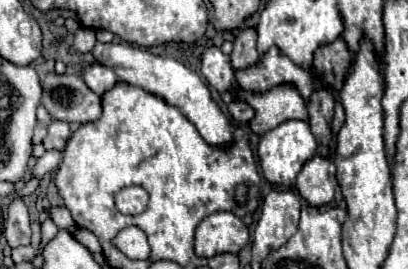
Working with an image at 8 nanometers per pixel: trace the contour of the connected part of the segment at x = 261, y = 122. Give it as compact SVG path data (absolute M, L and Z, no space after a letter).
M276 85L266 93L250 93L244 89L236 89L236 99L242 99L254 109L254 117L250 119L250 129L258 135L278 127L282 121L288 119L302 119L308 121L308 111L302 95L298 93L296 85Z

